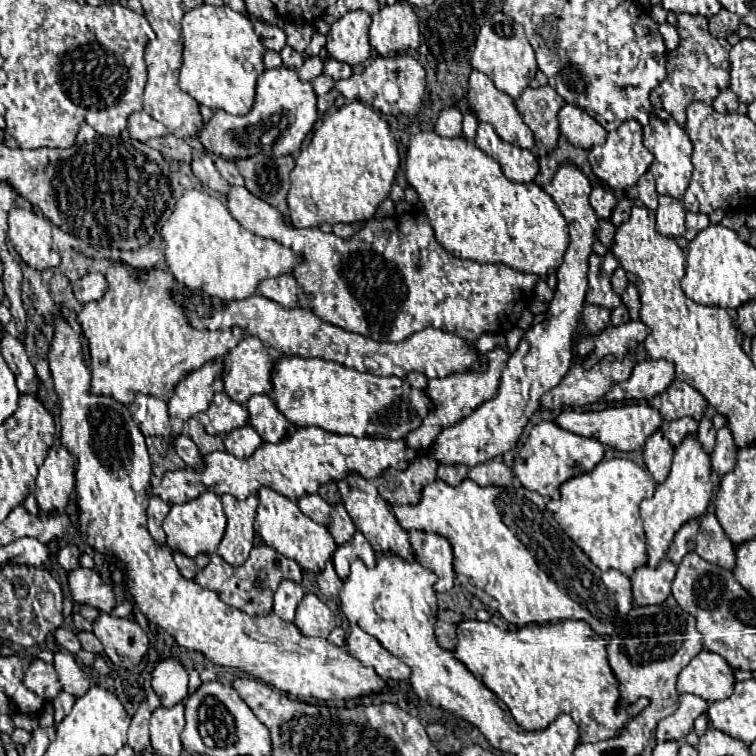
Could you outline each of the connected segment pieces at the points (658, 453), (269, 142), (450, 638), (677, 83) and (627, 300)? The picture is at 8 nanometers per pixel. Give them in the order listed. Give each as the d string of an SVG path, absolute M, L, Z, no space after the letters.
M657 431L655 435L651 435L647 439L647 443L643 447L643 459L657 483L663 483L667 479L673 453L675 453L675 449L671 447L671 443L667 441L663 431Z
M285 65L277 69L269 69L257 79L257 97L249 113L231 115L223 109L215 111L211 121L203 123L197 131L197 139L205 151L213 157L237 161L253 155L291 155L297 151L305 139L305 135L313 129L317 121L315 107L315 91L311 83L299 81L295 69Z
M437 621L437 623L435 623L435 637L437 637L437 643L439 643L443 649L453 651L453 647L455 647L455 625L453 625L453 623Z
M677 15L679 47L667 55L667 79L659 85L663 109L669 111L679 125L685 123L685 109L691 101L713 103L721 89L729 87L729 41L717 39L707 29L703 15Z
M629 283L629 287L627 287L627 289L625 289L625 293L621 295L621 299L623 299L623 303L627 305L631 319L633 319L633 321L637 321L637 319L639 319L639 307L641 307L637 287L635 287L633 283Z

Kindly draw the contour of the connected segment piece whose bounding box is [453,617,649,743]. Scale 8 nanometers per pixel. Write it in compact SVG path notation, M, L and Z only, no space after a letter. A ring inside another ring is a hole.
M463 617L457 623L457 647L453 655L509 707L513 719L527 731L545 729L557 719L557 715L567 713L583 731L583 743L597 743L619 735L625 723L649 705L647 699L639 699L633 707L617 711L619 689L607 663L605 639L601 639L585 621L555 621L525 625L519 629L501 629L493 623Z

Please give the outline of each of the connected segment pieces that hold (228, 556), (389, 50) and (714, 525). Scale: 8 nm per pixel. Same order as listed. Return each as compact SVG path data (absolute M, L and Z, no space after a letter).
M223 495L221 497L223 501L223 511L227 515L227 529L225 529L225 537L223 541L219 543L219 549L217 553L233 567L237 565L243 565L249 557L249 551L253 547L253 541L255 541L255 517L257 517L257 505L259 505L259 499L257 497L249 497L249 499L235 499L231 495Z
M397 1L395 5L385 5L373 15L369 27L371 47L379 55L393 55L407 49L419 47L419 27L411 5Z
M705 513L701 517L695 553L701 555L705 561L715 563L727 571L733 571L737 565L733 543L725 537L725 533L713 513Z

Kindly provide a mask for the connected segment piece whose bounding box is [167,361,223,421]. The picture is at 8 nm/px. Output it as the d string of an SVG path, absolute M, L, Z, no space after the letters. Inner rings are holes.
M209 361L201 369L191 371L185 375L171 397L169 405L169 415L179 417L183 421L191 419L197 413L207 411L213 395L215 395L215 379L217 379L217 393L223 391L223 381L221 381L221 361Z

